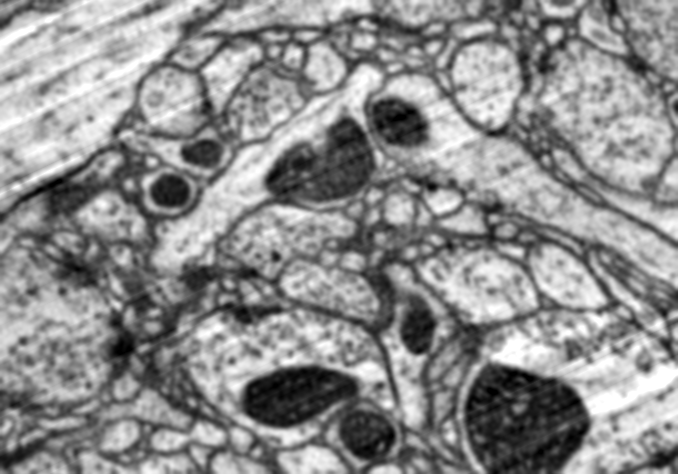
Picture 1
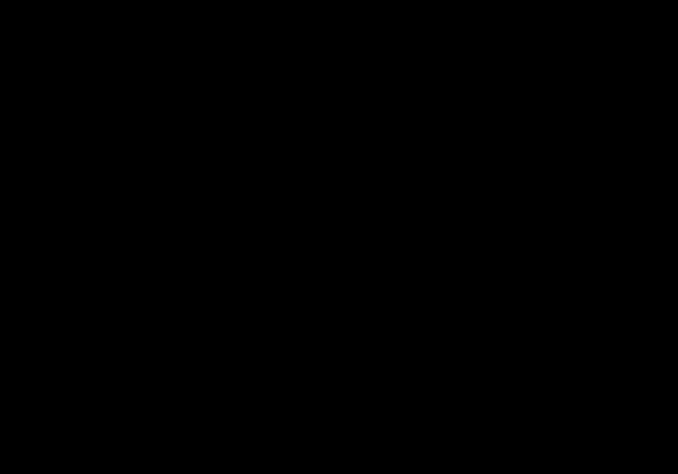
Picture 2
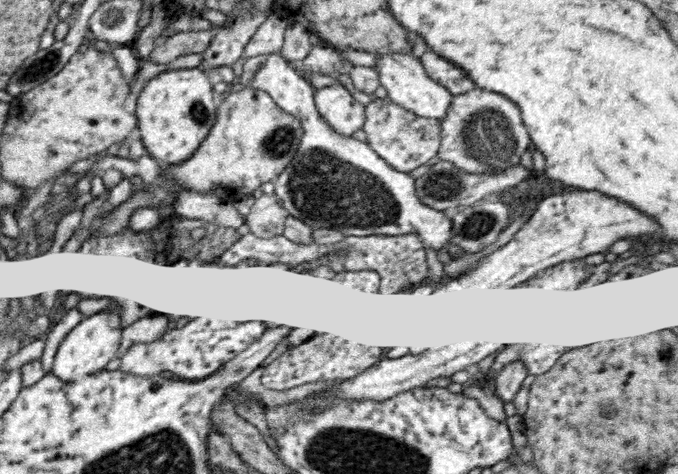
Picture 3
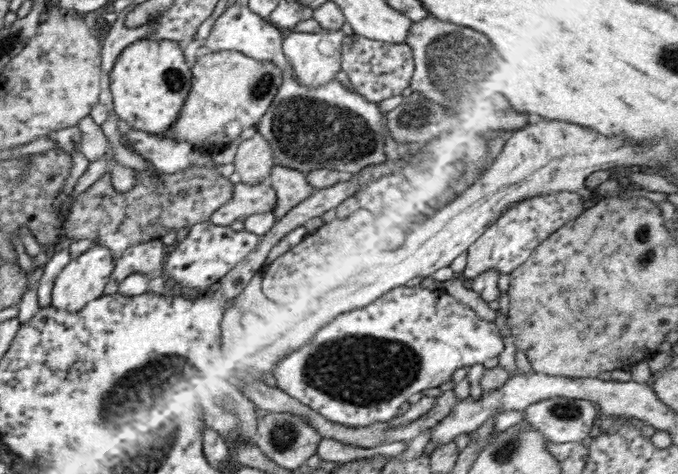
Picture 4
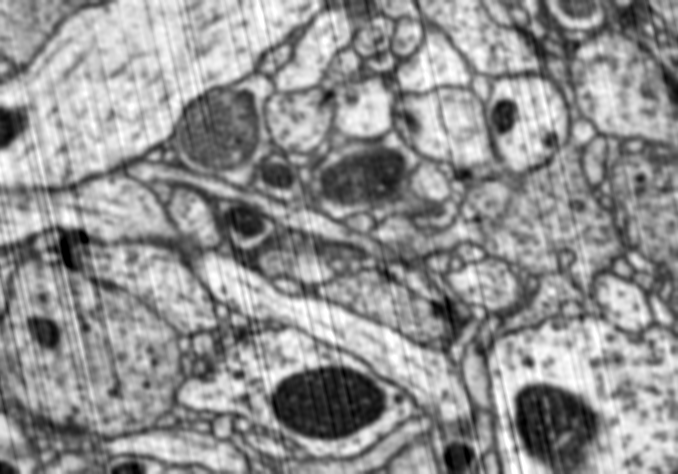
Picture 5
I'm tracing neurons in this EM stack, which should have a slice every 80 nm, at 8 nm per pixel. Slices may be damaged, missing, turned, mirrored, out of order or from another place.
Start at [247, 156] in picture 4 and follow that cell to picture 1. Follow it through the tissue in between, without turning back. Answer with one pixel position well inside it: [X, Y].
[399, 208]

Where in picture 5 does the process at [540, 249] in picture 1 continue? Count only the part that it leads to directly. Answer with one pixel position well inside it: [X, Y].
[624, 302]

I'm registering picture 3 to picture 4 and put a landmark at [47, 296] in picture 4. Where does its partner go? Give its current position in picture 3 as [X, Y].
[50, 366]

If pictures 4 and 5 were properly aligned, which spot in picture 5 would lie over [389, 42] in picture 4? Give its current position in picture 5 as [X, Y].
[287, 96]

